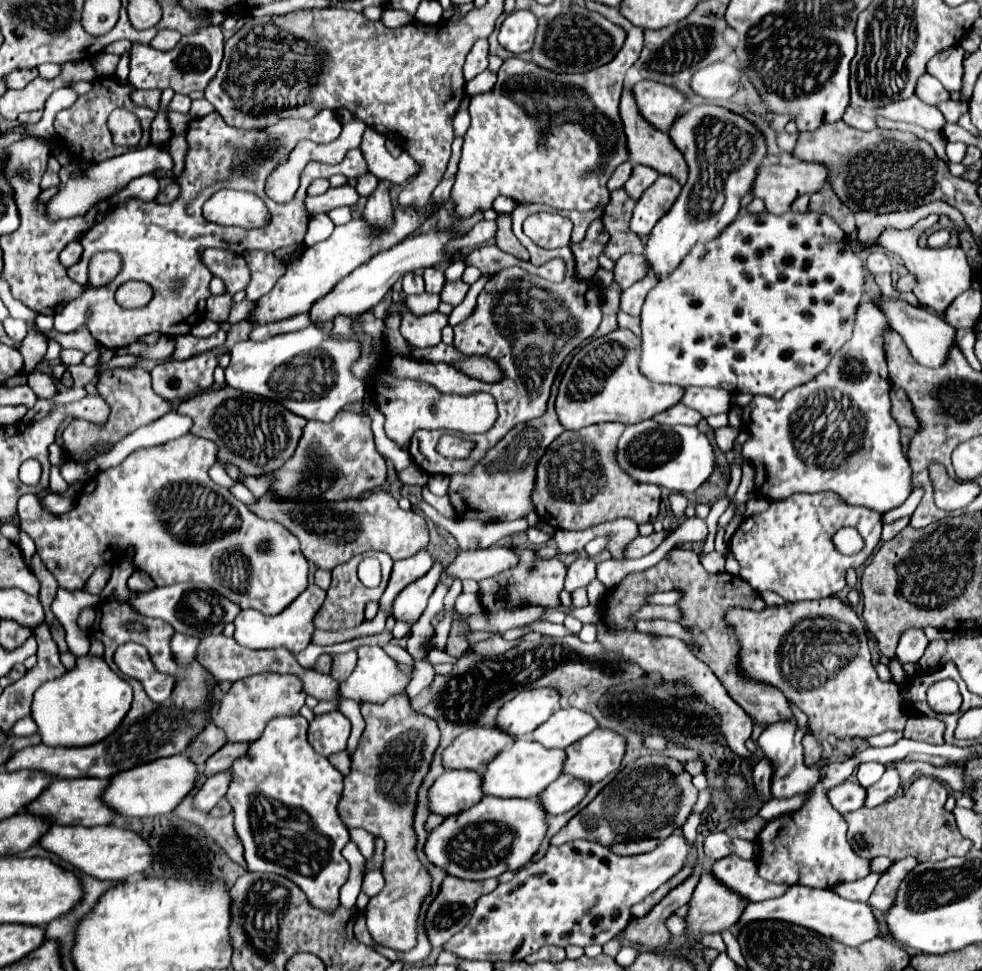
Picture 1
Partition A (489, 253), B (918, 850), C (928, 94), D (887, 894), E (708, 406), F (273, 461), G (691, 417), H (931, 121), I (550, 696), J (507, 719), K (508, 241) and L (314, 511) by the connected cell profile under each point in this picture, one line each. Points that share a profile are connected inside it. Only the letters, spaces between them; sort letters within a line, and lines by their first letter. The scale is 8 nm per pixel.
A
B
C
D
E
F
G
H
I J
K
L

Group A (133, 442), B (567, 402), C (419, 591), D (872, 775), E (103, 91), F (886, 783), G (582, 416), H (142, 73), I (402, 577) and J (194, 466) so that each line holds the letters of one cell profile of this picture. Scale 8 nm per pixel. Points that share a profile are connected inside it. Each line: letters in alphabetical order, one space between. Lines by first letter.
A
B G
C
D
E
F
H
I
J

